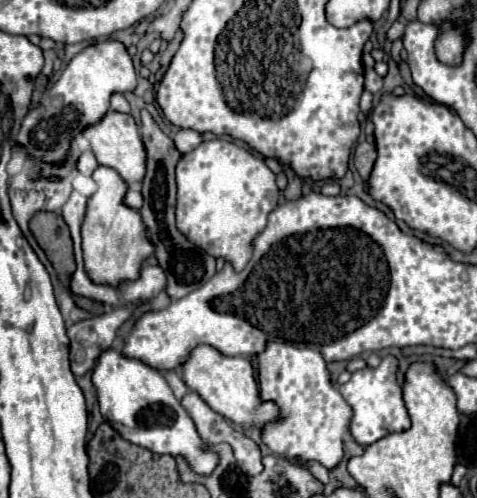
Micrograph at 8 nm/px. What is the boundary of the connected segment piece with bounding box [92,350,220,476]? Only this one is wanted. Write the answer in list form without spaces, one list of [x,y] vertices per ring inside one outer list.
[[[106,350],[94,366],[92,382],[98,390],[98,402],[104,420],[124,440],[154,454],[170,454],[174,458],[182,456],[194,474],[212,476],[212,472],[220,464],[220,456],[216,452],[210,452],[202,444],[192,418],[182,408],[180,400],[176,400],[168,382],[158,370],[148,368],[140,360],[124,358],[116,350]]]

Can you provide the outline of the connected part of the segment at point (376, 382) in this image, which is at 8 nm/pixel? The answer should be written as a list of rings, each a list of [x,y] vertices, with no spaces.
[[[384,356],[378,368],[366,366],[362,370],[356,370],[352,372],[352,378],[346,384],[338,386],[338,392],[352,408],[350,434],[358,444],[370,446],[388,434],[404,432],[410,428],[410,418],[402,398],[402,386],[398,384],[396,374],[398,374],[398,358]]]

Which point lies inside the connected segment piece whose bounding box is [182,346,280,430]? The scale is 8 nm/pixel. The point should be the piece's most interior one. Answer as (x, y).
(227, 384)

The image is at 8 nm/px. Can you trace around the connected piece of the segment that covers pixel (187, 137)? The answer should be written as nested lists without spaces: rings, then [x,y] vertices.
[[[180,130],[180,132],[174,136],[174,144],[176,144],[176,148],[178,148],[182,154],[194,150],[200,142],[202,142],[202,134],[196,132],[196,130]]]

